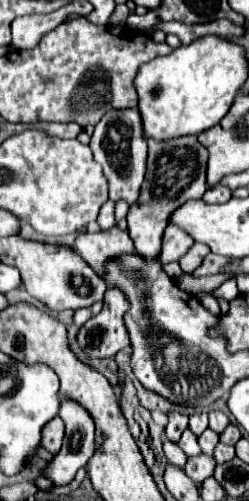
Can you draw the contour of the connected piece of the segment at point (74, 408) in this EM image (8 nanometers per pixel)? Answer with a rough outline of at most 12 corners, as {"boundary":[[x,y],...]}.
{"boundary":[[62,399],[68,433],[46,477],[68,485],[96,451],[94,417]]}

